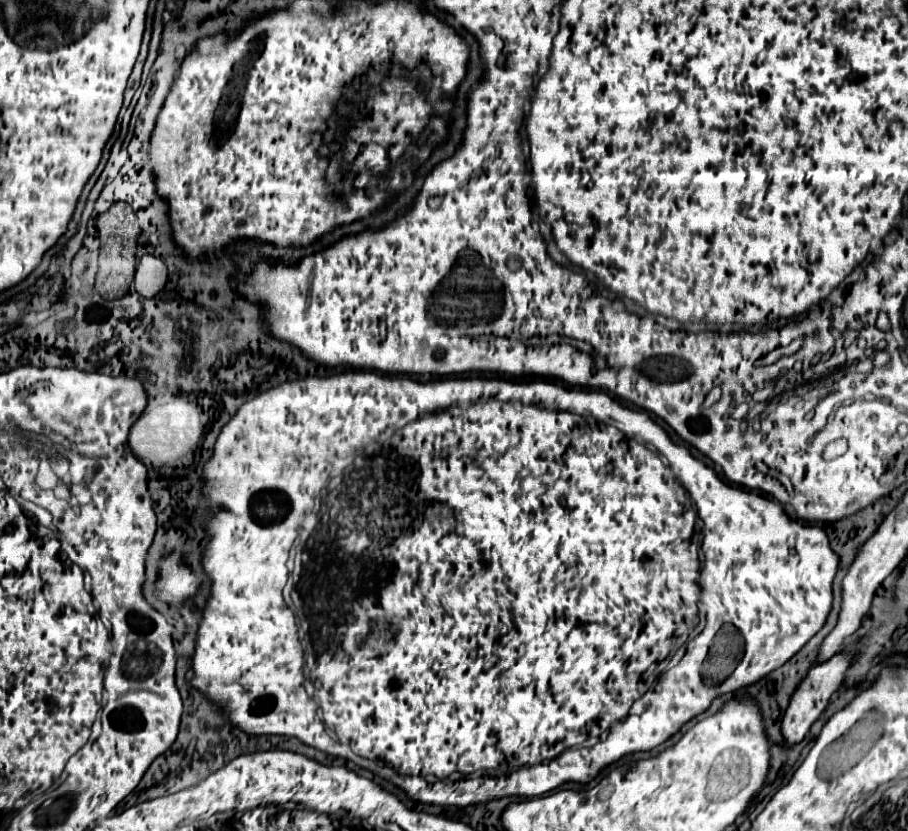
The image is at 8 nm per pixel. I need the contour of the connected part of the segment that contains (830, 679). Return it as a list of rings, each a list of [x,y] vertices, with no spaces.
[[[843,652],[843,654],[837,654],[837,656],[833,656],[831,660],[819,664],[819,666],[813,666],[813,668],[809,670],[809,674],[805,676],[805,680],[797,686],[797,690],[795,690],[795,694],[793,694],[793,698],[791,698],[791,704],[789,704],[789,708],[787,708],[787,712],[785,712],[785,716],[783,716],[781,734],[783,734],[785,744],[795,746],[795,744],[799,744],[799,742],[807,736],[811,724],[813,724],[813,722],[819,718],[819,714],[825,710],[825,706],[827,706],[831,694],[833,694],[835,690],[839,690],[839,686],[841,686],[841,682],[843,682],[843,676],[845,676],[845,670],[849,668],[849,662],[851,662],[851,654],[849,654],[849,652]]]

